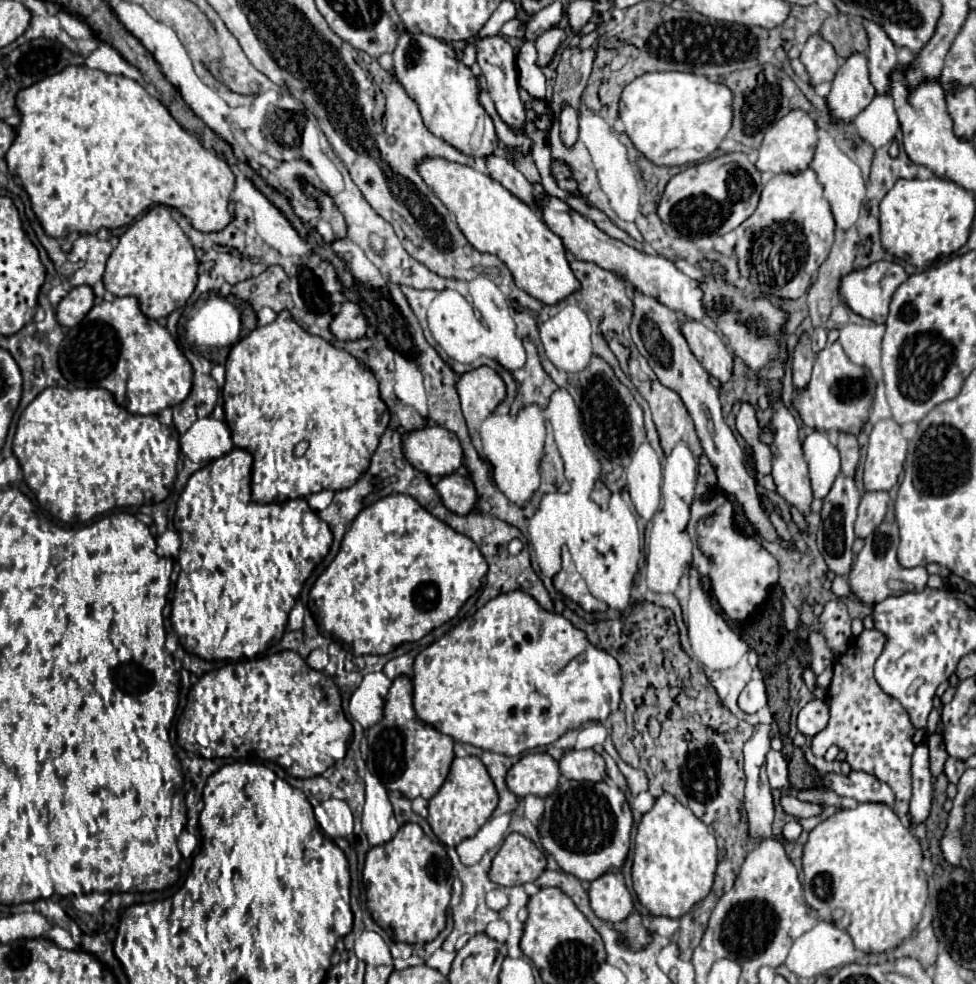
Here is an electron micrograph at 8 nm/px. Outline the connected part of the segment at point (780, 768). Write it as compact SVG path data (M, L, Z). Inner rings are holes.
M770 748L766 754L766 768L768 768L770 786L774 790L786 790L790 786L788 784L788 766L786 766L782 752L776 752Z

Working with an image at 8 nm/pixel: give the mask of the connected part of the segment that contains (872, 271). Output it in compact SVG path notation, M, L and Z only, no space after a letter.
M876 262L864 270L854 270L852 274L842 278L842 286L840 286L840 294L844 298L844 302L860 316L884 324L888 318L888 306L892 300L892 294L896 292L896 288L906 280L906 272L900 264L896 262Z

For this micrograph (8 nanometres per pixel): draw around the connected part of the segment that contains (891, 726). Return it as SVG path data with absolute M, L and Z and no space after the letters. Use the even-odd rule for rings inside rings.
M862 630L860 636L854 638L852 646L836 658L834 662L834 676L832 676L832 682L828 686L828 692L826 692L826 704L830 708L830 720L826 724L826 728L822 732L818 732L814 738L812 738L812 752L814 756L824 756L826 750L830 748L830 744L836 744L840 750L846 752L846 762L850 764L852 770L860 770L860 772L866 772L866 774L874 774L878 780L886 782L892 792L896 794L896 802L894 802L894 812L898 816L906 816L908 814L908 802L910 802L910 796L912 796L912 788L910 788L910 758L912 758L912 752L914 752L914 742L912 742L912 736L914 736L914 726L908 718L908 712L902 708L902 704L898 704L896 698L888 696L880 686L878 682L874 680L874 662L876 658L882 654L882 648L884 648L884 636L882 632L878 630Z

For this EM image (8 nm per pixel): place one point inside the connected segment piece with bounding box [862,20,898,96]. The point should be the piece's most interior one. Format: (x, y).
(881, 55)

